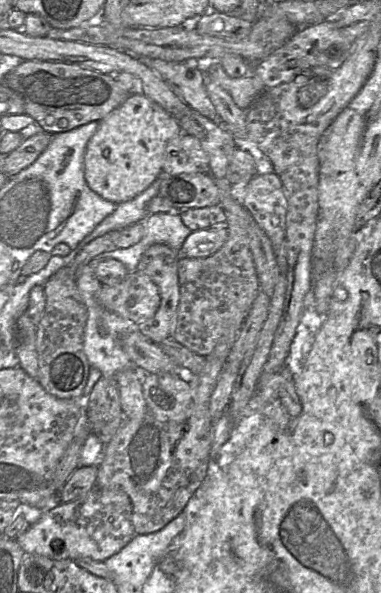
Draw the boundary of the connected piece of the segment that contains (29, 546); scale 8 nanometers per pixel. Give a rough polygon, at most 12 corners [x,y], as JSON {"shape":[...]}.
{"shape":[[95,485],[45,511],[28,554],[104,562],[135,535],[129,496]]}

